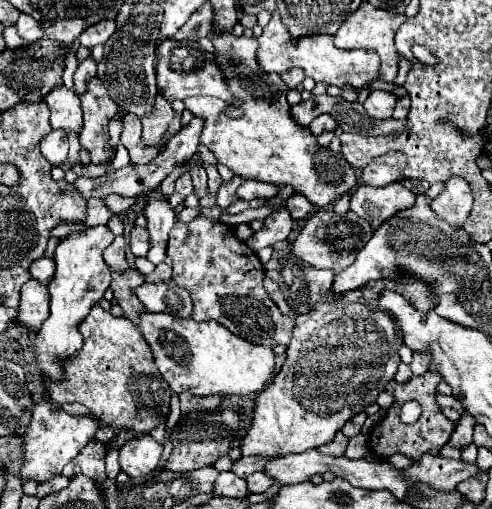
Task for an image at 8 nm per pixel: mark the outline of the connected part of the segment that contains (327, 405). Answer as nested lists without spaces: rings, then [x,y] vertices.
[[[403,278],[401,282],[375,282],[373,286],[365,286],[353,292],[345,292],[339,302],[327,302],[323,306],[317,306],[315,312],[303,314],[295,318],[293,338],[287,346],[287,358],[281,368],[281,372],[273,378],[273,382],[257,396],[251,426],[247,434],[241,438],[239,448],[243,456],[285,456],[293,452],[305,452],[309,448],[319,448],[321,444],[331,442],[337,430],[343,428],[343,422],[351,418],[353,414],[365,410],[369,404],[377,400],[377,396],[385,390],[387,380],[391,380],[397,372],[397,366],[401,362],[399,348],[401,338],[399,330],[395,326],[395,320],[389,318],[387,312],[375,310],[373,298],[377,298],[381,288],[393,288],[397,292],[403,292],[403,296],[411,298],[413,306],[421,310],[429,310],[435,306],[435,296],[431,294],[429,286],[415,278]]]

